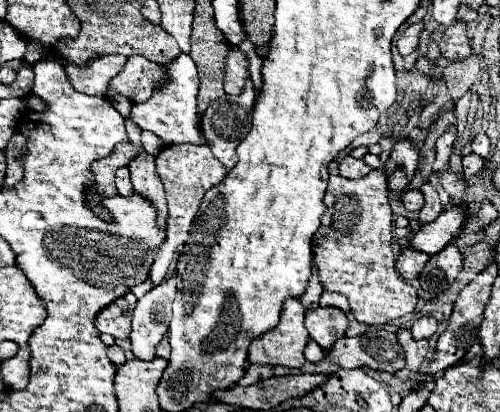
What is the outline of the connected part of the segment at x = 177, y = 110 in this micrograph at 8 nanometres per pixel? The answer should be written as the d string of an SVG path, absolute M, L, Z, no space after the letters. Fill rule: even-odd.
M181 53L177 59L165 65L165 83L153 91L153 95L145 103L133 105L133 121L147 131L153 131L163 139L165 145L179 145L179 143L207 143L199 121L197 121L197 95L199 91L199 76L195 61Z

